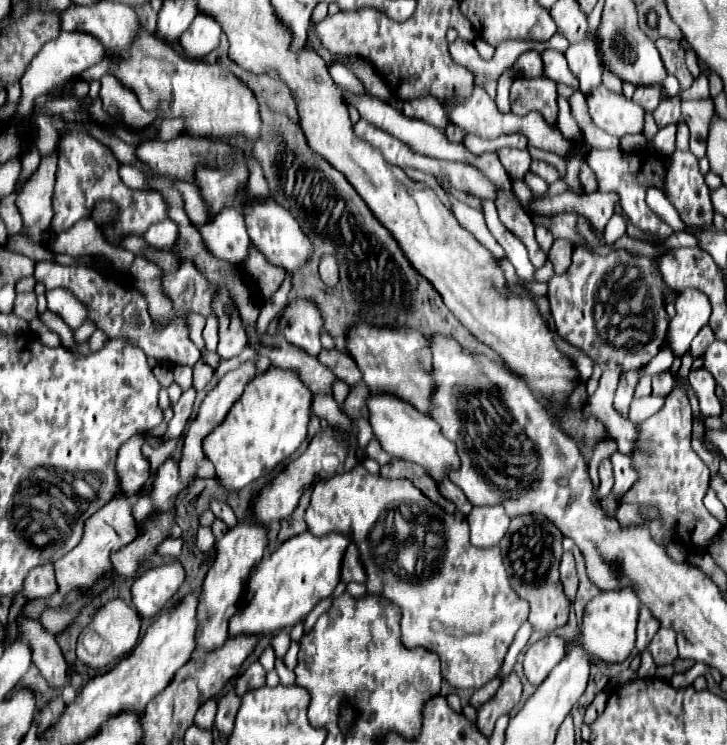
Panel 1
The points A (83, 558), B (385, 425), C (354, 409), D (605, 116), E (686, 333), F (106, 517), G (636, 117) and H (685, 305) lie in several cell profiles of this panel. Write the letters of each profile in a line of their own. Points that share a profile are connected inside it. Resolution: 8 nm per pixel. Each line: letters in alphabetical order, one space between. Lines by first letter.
A F
B
C
D G
E H

